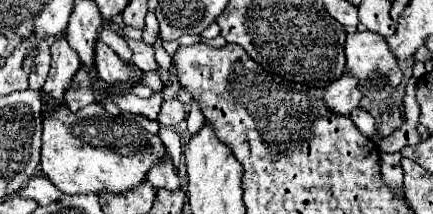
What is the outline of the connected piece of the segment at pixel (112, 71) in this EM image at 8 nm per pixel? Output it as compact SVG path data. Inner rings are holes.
M99 42L99 48L95 50L95 66L99 72L99 78L107 84L115 82L131 82L131 84L141 84L145 72L141 72L135 64L123 62L107 44Z

